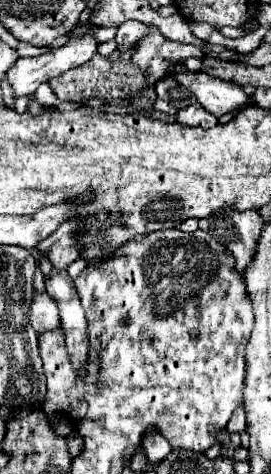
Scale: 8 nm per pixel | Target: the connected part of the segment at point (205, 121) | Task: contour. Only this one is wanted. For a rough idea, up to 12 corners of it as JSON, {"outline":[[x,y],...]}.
{"outline":[[199,103],[177,114],[184,126],[204,129],[218,124],[218,119]]}

